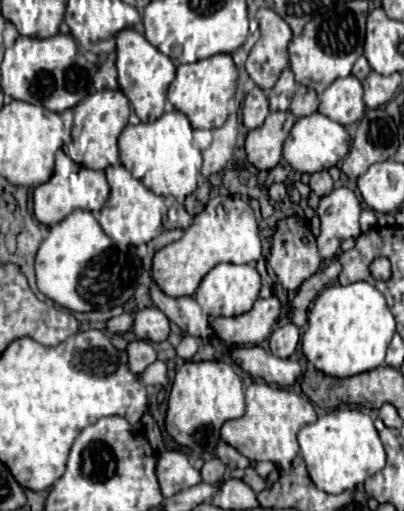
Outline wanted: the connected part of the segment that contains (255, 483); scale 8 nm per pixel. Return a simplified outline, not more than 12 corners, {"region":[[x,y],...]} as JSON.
{"region":[[254,468],[242,478],[256,494],[264,490],[264,478]]}

